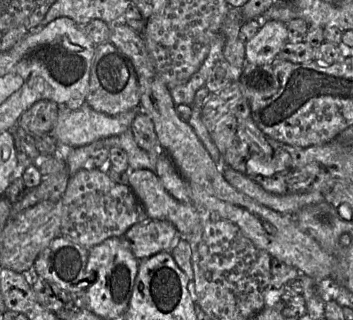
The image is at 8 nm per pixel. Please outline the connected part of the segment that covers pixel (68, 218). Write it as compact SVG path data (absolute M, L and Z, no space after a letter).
M81 169L70 176L60 200L63 205L60 235L88 251L108 238L122 237L131 226L149 219L129 185L113 182L104 169Z

